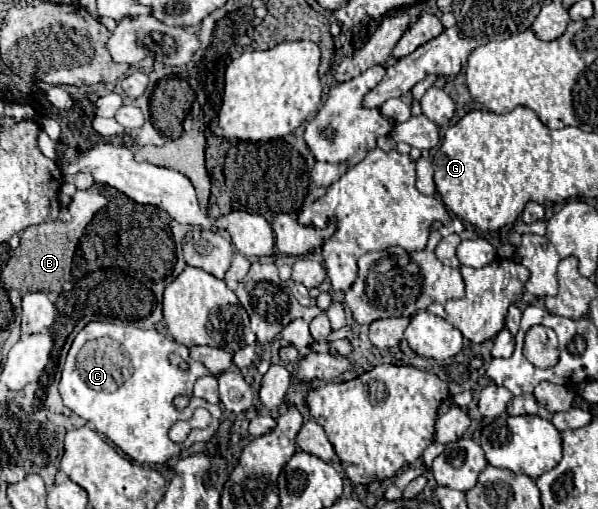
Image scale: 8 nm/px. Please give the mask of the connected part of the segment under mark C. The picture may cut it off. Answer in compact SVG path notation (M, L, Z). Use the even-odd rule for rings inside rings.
M169 274L151 286L156 297L153 310L147 318L133 322L137 326L121 320L89 322L75 336L59 382L59 392L67 408L71 408L77 416L85 418L87 422L91 422L91 426L99 434L103 434L115 446L119 446L131 460L149 466L163 464L175 454L189 448L191 444L209 440L217 432L221 418L221 410L217 404L209 404L193 396L195 380L199 376L209 374L209 370L201 362L189 358L187 346L175 342L173 338L167 338L157 330L141 330L141 328L153 328L163 318L161 304L157 302L161 303L166 286L174 280L173 275ZM171 352L179 354L187 362L187 370L173 366L169 362ZM177 396L189 396L191 398L189 406L177 410L173 406L173 400ZM199 406L211 412L211 424L203 430L191 430L183 444L175 444L173 440L169 440L167 436L169 428L179 420L191 420L193 412Z

